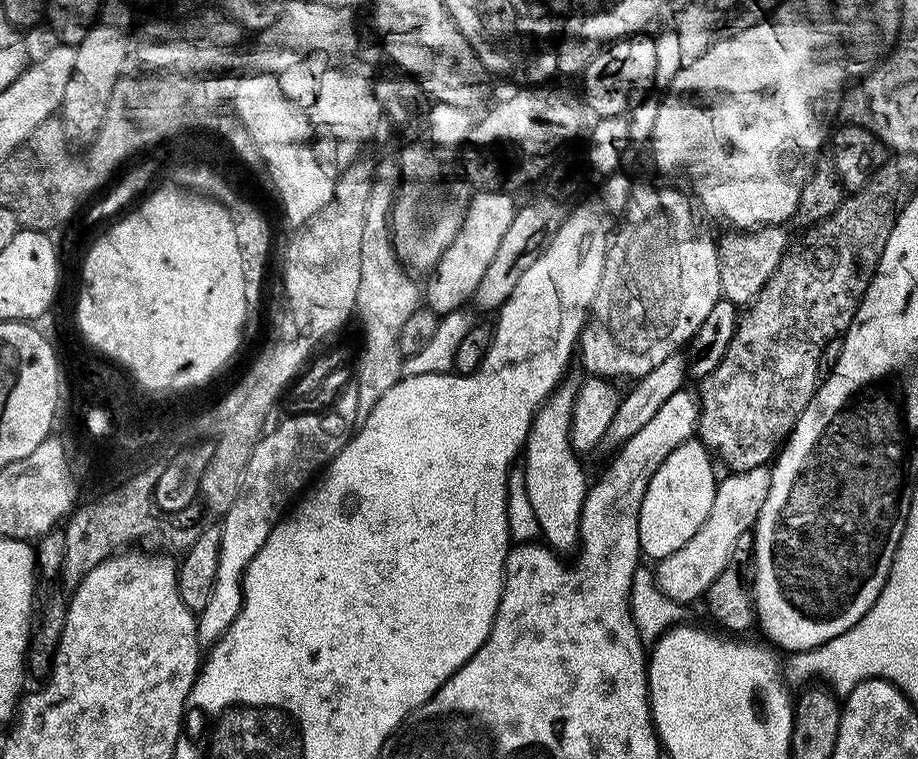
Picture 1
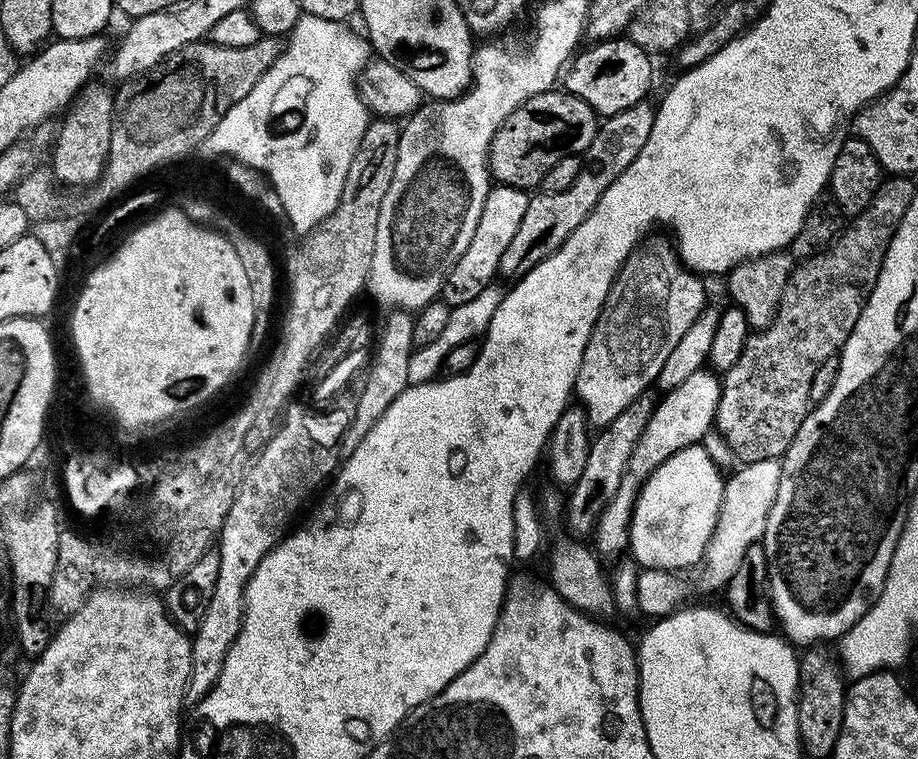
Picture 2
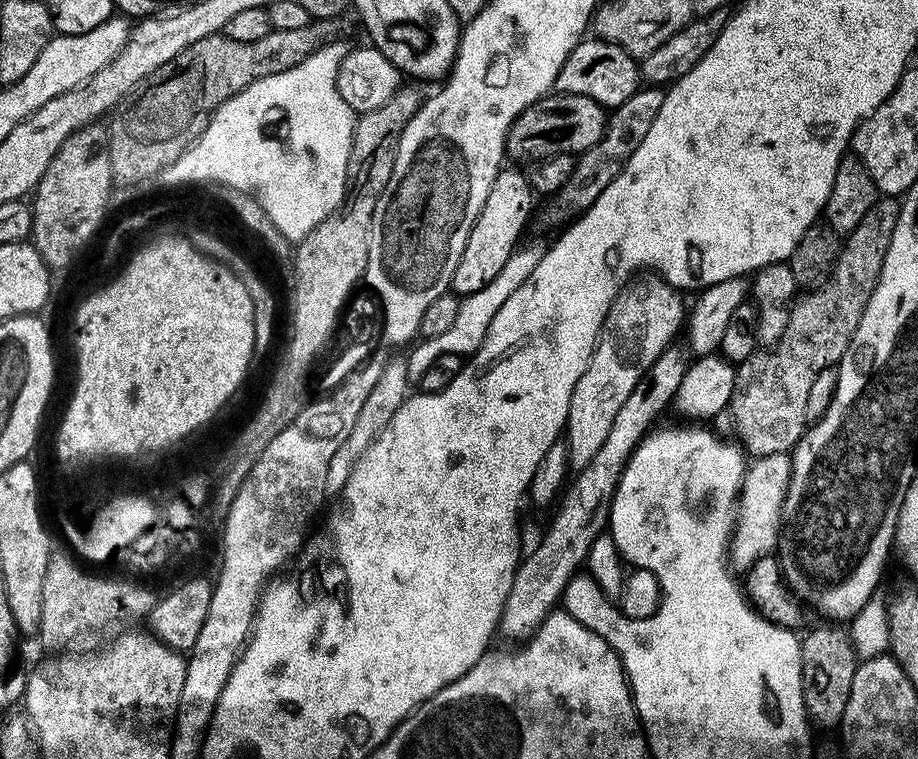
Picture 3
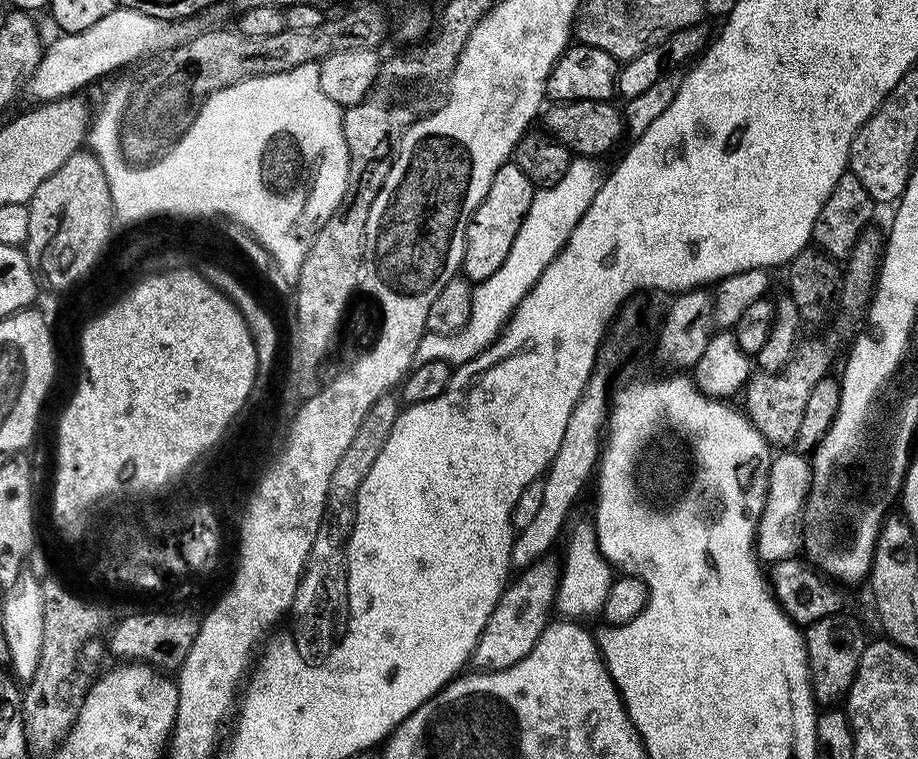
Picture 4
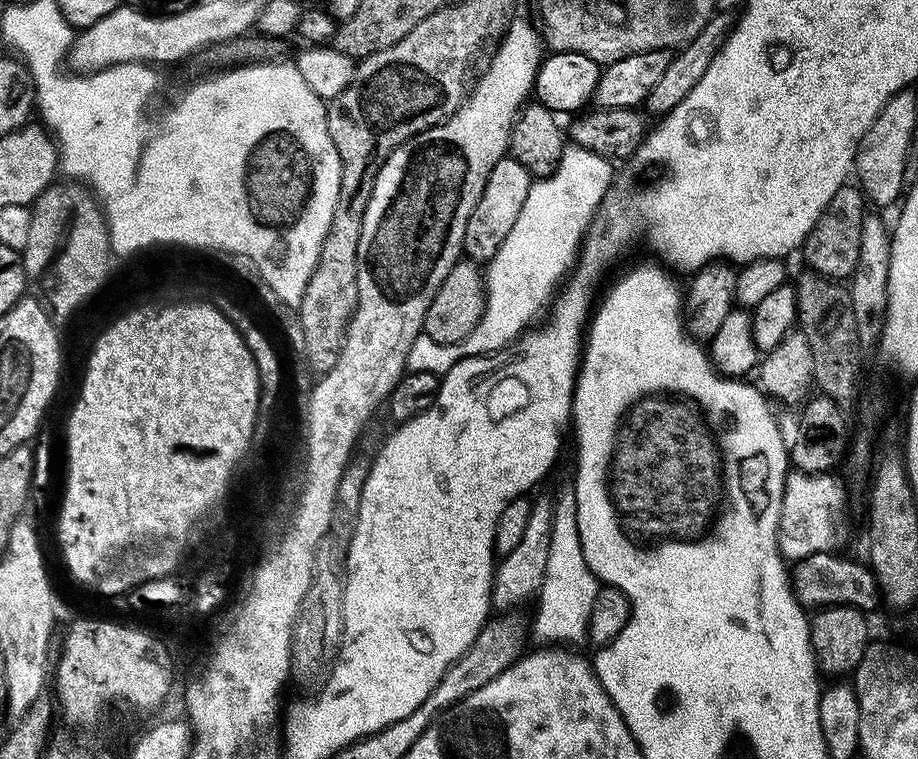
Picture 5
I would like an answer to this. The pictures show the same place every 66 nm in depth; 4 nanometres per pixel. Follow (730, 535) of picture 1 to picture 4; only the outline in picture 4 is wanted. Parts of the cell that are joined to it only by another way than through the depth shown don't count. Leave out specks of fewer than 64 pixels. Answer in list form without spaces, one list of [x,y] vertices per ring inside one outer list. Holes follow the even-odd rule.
[[[795,450],[781,452],[784,453],[781,456],[779,453],[768,469],[764,512],[760,515],[760,525],[756,527],[756,552],[764,562],[795,557],[802,548],[802,513],[806,508],[806,489],[810,484],[810,464]]]

